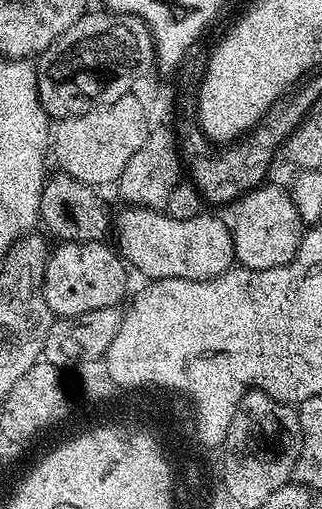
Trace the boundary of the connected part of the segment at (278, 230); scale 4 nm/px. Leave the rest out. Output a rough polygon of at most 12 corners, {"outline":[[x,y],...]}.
{"outline":[[289,189],[235,201],[236,260],[270,270],[296,257],[306,226]]}

